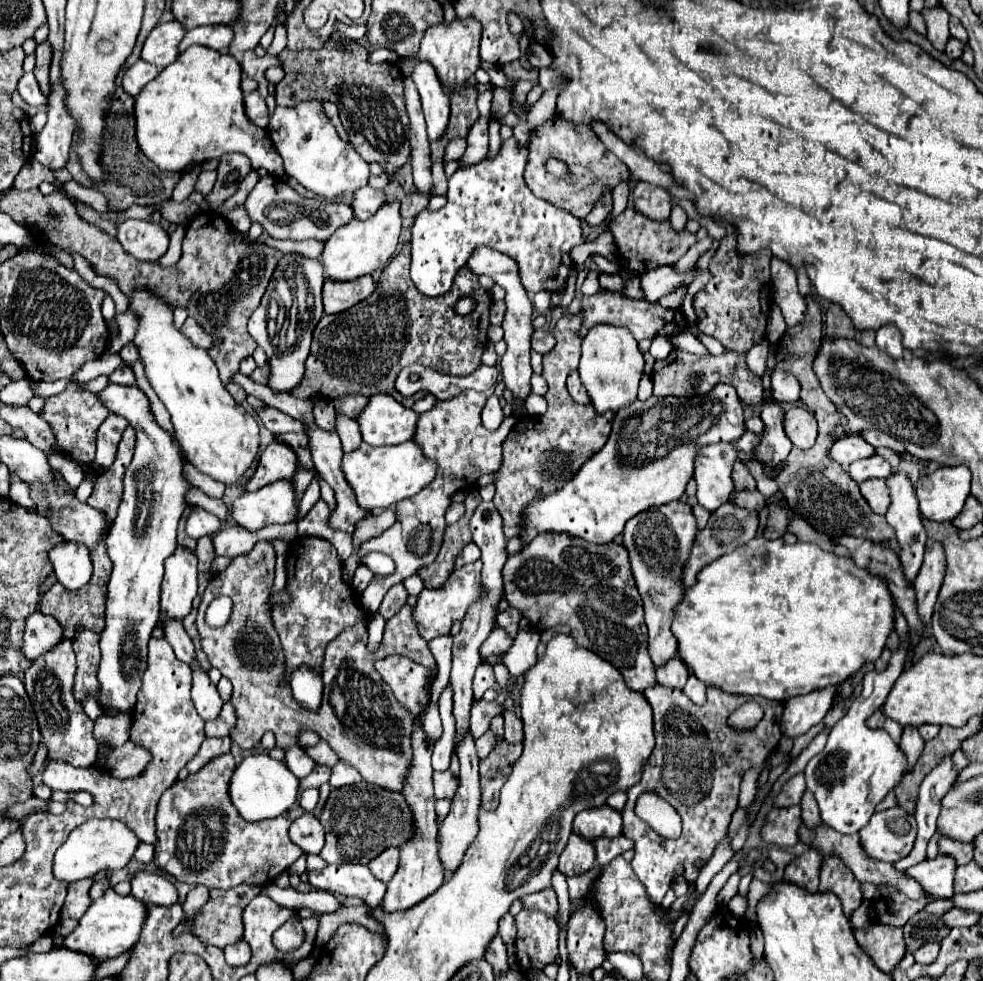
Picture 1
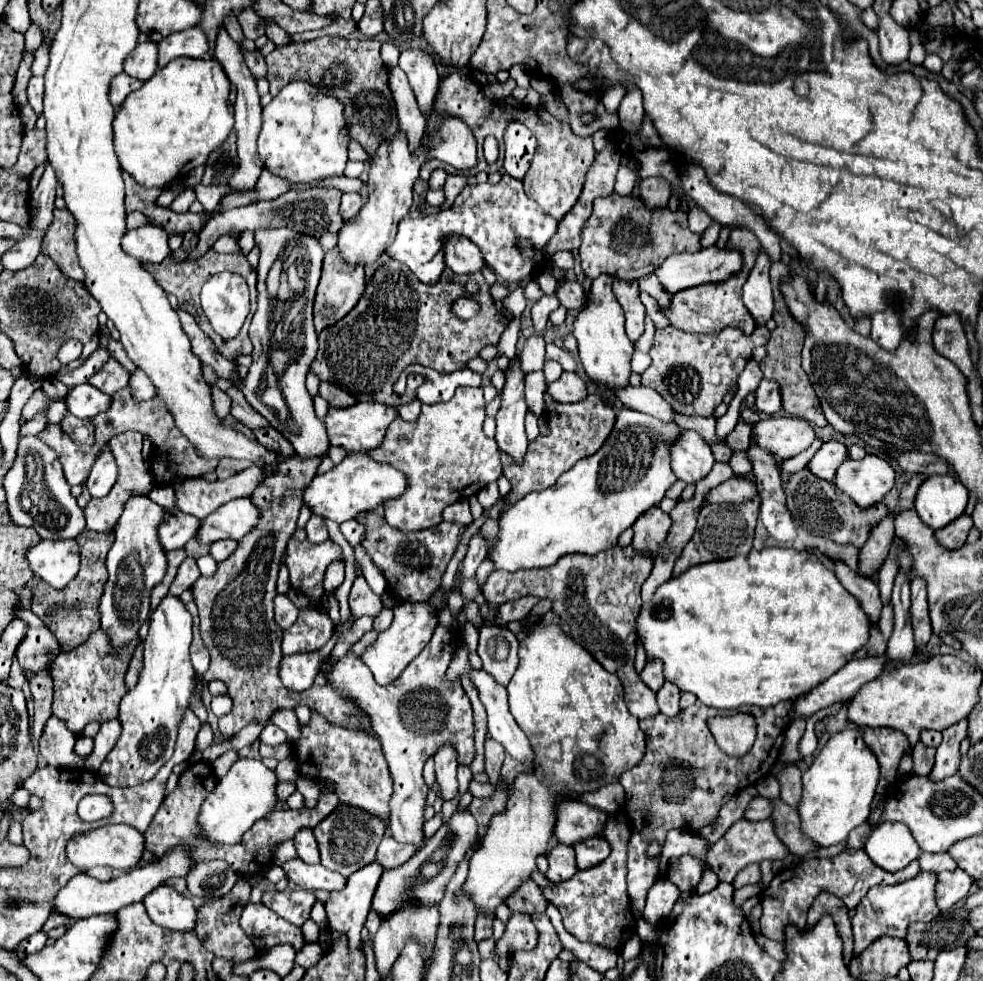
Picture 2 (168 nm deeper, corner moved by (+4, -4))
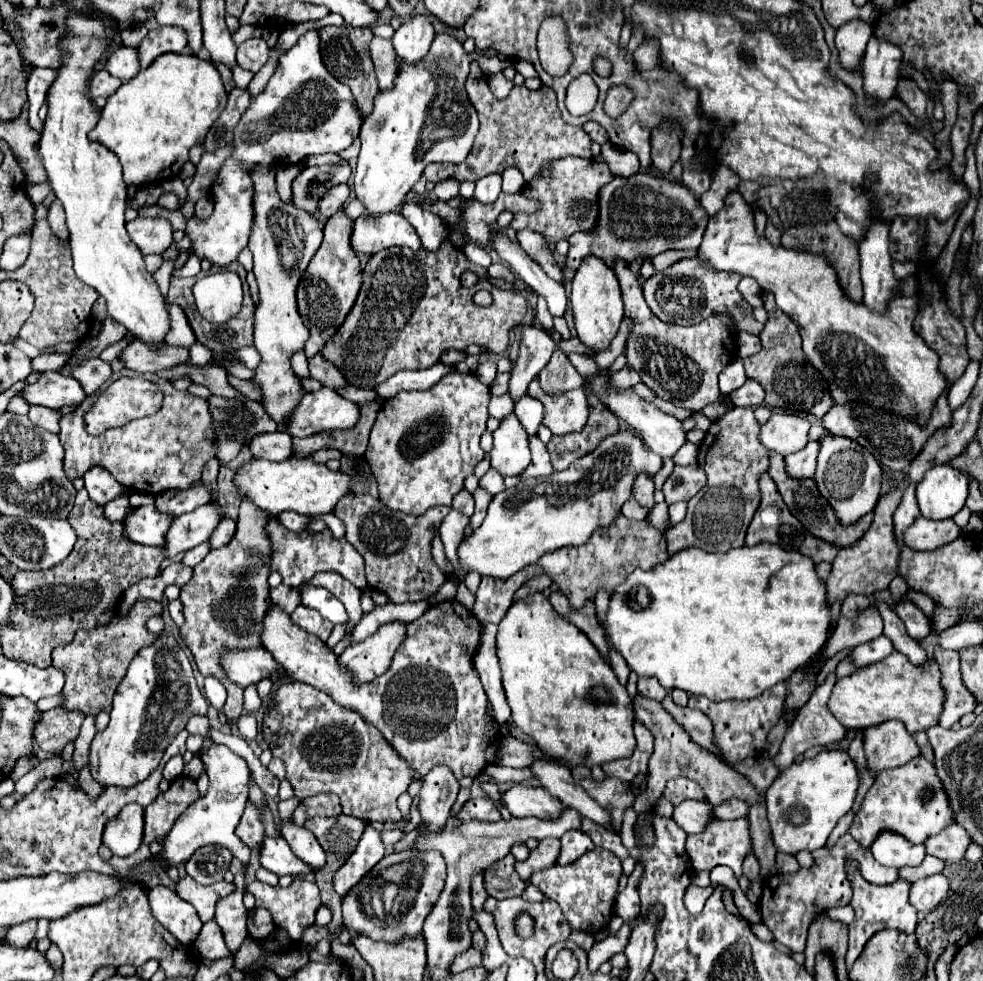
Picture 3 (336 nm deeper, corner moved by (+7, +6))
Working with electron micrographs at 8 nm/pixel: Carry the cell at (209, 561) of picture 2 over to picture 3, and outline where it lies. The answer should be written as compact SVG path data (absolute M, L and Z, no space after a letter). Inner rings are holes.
M205 542L205 544L199 544L199 546L191 548L191 550L187 550L185 556L183 556L183 564L187 564L187 566L197 566L197 564L207 556L209 550L211 550L211 546L209 546L207 542Z

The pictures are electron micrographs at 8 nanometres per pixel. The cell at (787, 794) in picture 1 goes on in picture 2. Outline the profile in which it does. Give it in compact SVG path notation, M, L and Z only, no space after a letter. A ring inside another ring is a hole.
M758 796L744 810L744 818L746 820L766 820L770 816L770 812L772 812L770 808L772 808L772 800Z

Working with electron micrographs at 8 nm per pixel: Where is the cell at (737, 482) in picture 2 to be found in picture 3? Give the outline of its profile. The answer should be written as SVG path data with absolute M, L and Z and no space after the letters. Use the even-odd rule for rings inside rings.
M675 466L673 474L663 484L665 502L673 504L679 500L691 500L707 482L701 466Z

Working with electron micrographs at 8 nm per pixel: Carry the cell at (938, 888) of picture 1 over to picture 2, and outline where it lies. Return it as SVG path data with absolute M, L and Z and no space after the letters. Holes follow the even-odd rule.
M924 872L924 874L918 874L916 878L902 882L902 884L870 888L868 894L862 898L862 902L858 904L856 916L852 918L854 956L862 954L862 950L880 936L906 938L906 932L908 932L906 928L912 922L932 922L938 916L934 886L936 886L936 874Z

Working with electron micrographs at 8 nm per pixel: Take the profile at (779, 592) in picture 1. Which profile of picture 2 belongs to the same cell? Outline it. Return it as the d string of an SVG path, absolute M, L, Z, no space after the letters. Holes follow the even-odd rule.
M764 548L764 550L752 550L748 556L734 556L728 560L716 560L716 562L706 562L688 568L680 576L670 578L662 586L656 588L652 600L648 604L642 604L640 614L636 618L636 640L644 646L646 650L646 660L662 660L664 664L664 678L668 682L674 682L682 692L692 692L700 702L712 708L738 708L742 704L756 704L756 706L774 706L782 700L794 700L802 692L812 690L820 682L824 682L828 676L832 676L838 668L842 668L856 650L860 650L868 642L870 632L870 620L858 606L858 600L846 592L846 588L838 582L836 574L830 572L828 568L818 562L816 554L812 552L796 552L790 548Z

